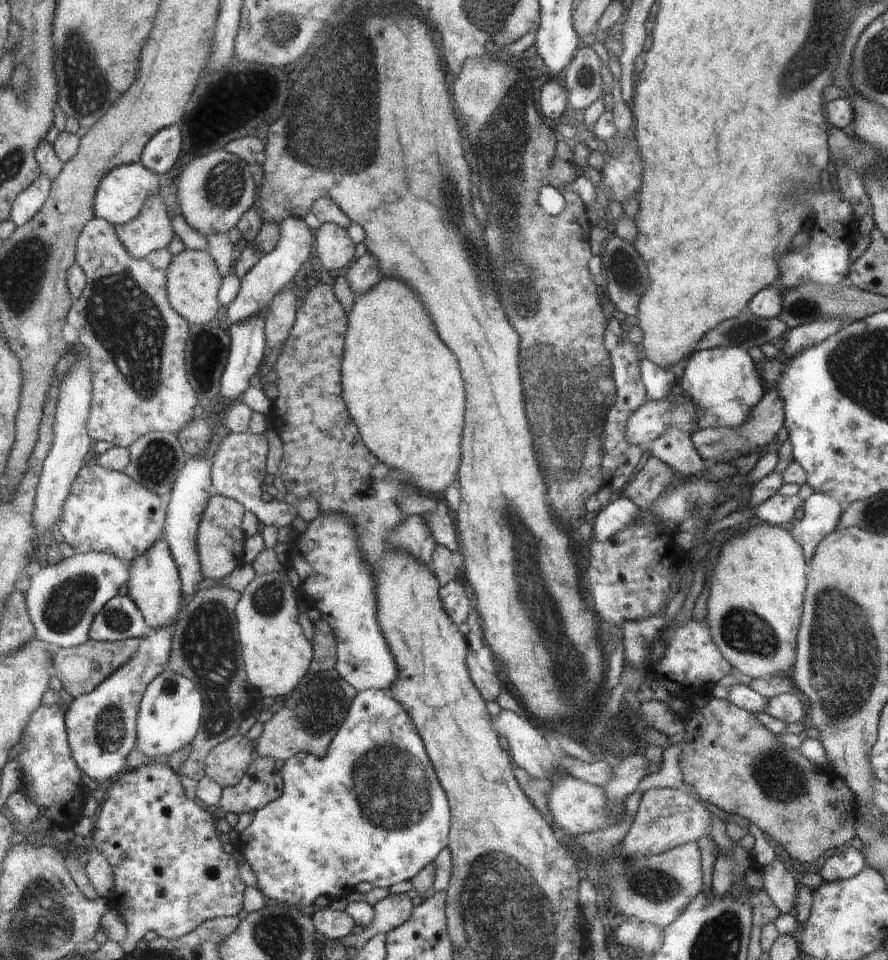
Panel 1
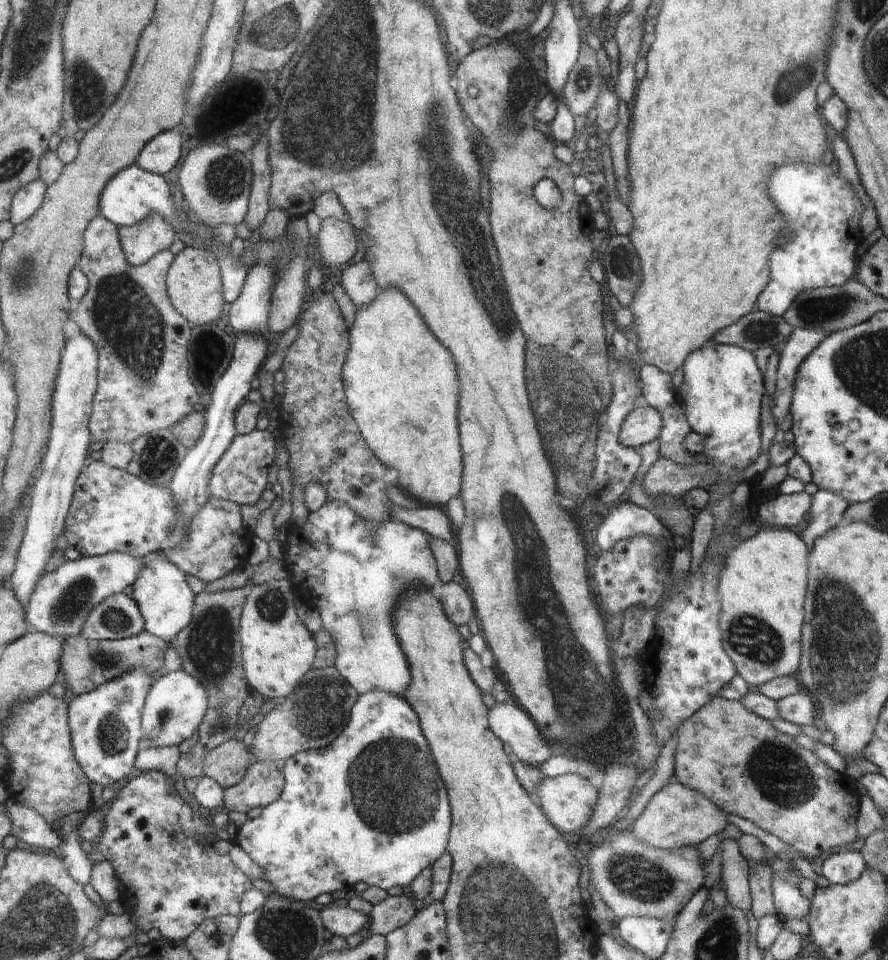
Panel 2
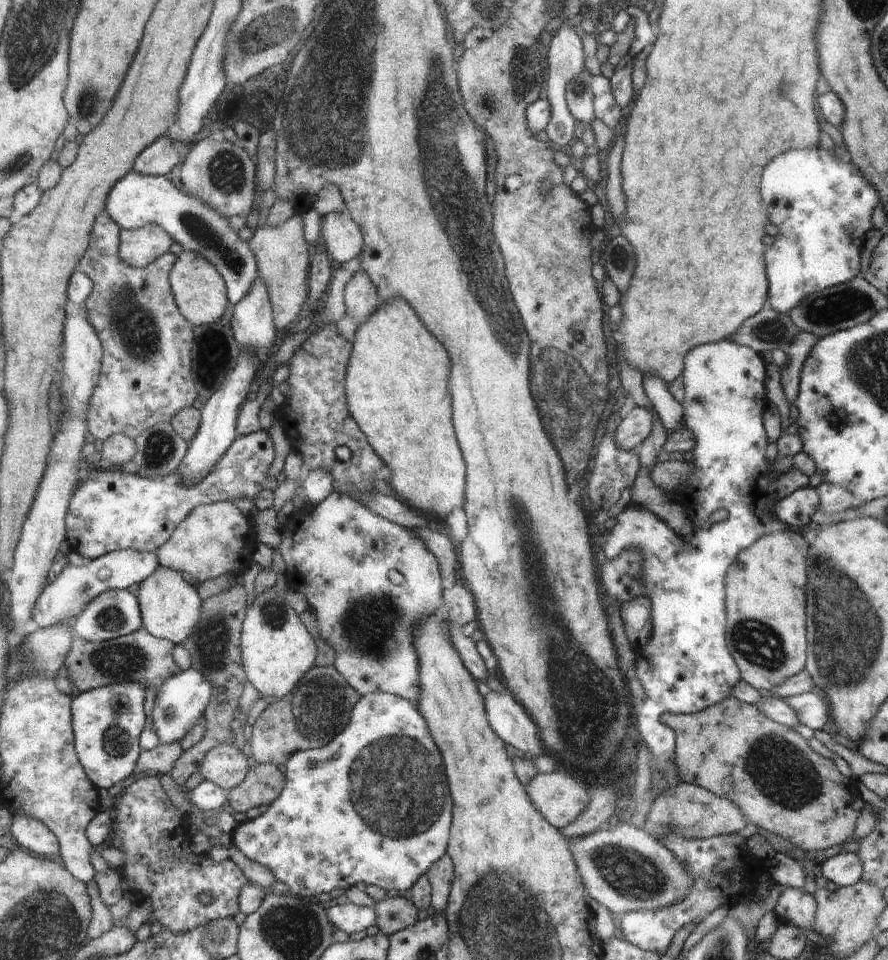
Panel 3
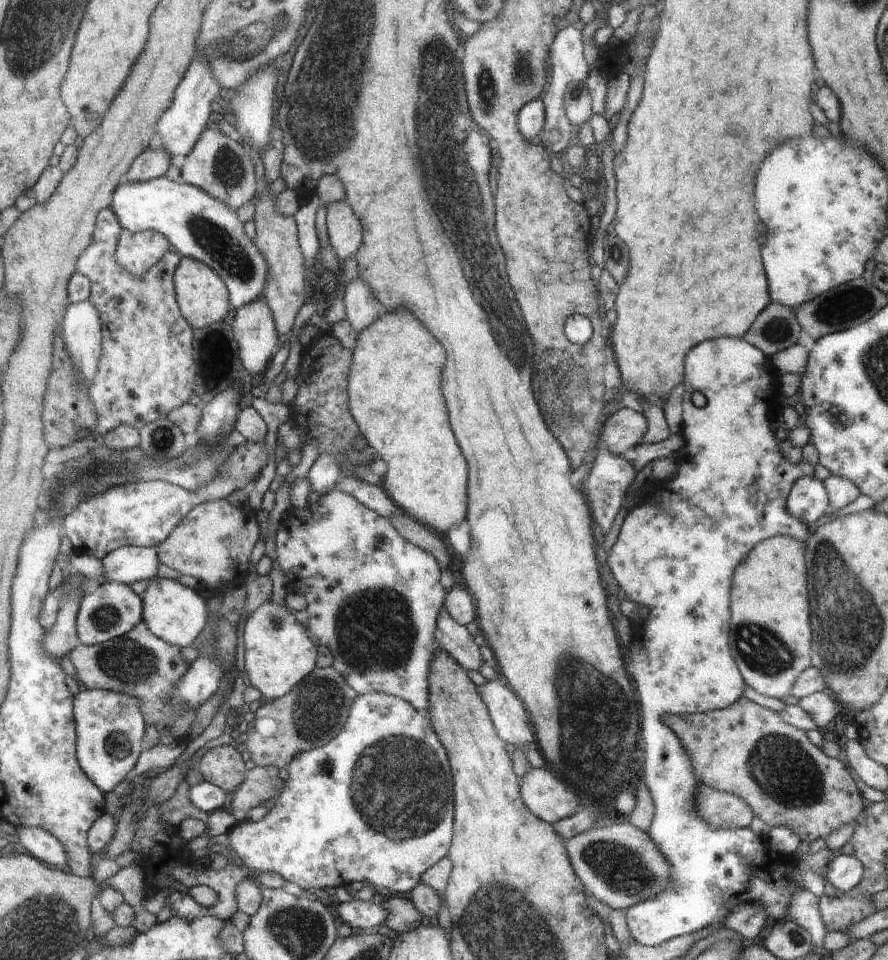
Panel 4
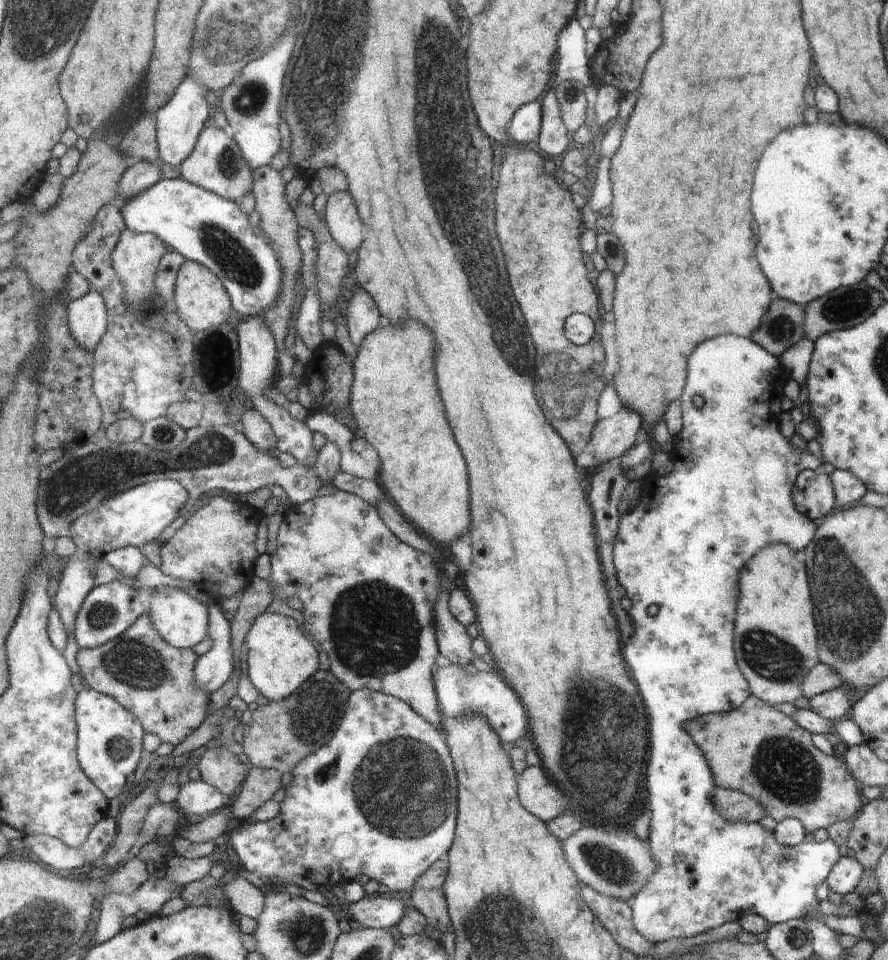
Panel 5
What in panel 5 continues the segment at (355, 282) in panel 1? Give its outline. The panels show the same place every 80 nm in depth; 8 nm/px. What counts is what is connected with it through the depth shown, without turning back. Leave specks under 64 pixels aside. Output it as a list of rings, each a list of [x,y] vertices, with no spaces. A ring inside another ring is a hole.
[[[358,286],[355,289],[357,291],[348,303],[346,324],[350,340],[358,348],[364,337],[375,331],[384,319],[380,318],[380,311],[373,296]]]

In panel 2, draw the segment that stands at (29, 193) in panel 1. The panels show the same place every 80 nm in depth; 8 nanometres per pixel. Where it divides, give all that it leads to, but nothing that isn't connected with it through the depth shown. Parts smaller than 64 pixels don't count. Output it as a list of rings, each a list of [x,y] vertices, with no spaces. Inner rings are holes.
[[[42,178],[24,187],[14,199],[12,222],[17,226],[34,218],[42,208],[48,191],[49,184]]]

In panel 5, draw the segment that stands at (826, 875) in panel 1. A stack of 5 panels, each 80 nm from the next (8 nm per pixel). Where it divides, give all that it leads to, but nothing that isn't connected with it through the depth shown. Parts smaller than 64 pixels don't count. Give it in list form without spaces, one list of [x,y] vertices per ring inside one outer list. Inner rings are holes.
[[[845,855],[836,862],[825,881],[830,890],[844,896],[854,892],[860,883],[862,873],[862,865],[855,858]]]

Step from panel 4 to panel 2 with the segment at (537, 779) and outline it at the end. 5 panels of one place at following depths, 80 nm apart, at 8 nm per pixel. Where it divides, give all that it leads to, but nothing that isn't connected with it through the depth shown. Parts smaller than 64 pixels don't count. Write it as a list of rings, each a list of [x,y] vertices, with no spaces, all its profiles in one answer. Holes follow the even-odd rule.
[[[574,773],[555,775],[546,777],[538,786],[537,792],[533,796],[546,816],[554,826],[558,827],[563,833],[576,833],[582,831],[589,818],[593,814],[593,808],[597,804],[598,791],[588,780]]]

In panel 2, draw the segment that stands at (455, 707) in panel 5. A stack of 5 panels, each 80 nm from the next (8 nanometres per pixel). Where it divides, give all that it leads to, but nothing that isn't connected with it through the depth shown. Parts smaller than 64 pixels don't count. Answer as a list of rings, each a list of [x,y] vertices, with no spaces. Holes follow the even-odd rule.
[[[497,702],[490,709],[489,721],[494,734],[502,738],[502,742],[510,744],[518,761],[539,769],[550,758],[548,741],[538,734],[534,722],[528,718],[524,709],[518,708],[518,704],[512,706]]]

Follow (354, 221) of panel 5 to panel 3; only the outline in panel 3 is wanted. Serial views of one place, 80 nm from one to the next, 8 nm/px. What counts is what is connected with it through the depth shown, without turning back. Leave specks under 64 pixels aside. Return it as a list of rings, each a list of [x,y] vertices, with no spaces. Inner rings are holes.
[[[348,209],[321,217],[321,238],[335,267],[352,260],[362,250],[362,234],[356,224]]]

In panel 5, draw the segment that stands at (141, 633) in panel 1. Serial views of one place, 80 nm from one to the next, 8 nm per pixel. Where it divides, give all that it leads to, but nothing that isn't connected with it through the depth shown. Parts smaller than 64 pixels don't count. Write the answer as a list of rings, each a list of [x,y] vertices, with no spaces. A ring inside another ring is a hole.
[[[112,581],[94,588],[78,617],[75,638],[79,646],[95,649],[107,642],[115,641],[127,630],[132,629],[146,612],[140,593],[125,581]]]

